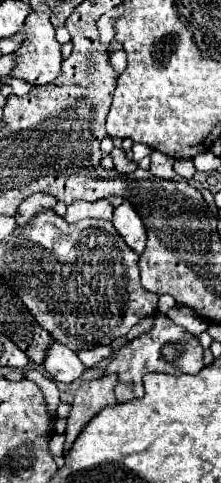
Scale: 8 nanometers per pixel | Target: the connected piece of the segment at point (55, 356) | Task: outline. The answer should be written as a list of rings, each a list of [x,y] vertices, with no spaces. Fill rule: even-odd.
[[[53,342],[49,346],[43,366],[53,376],[53,380],[67,384],[81,378],[81,374],[87,370],[85,364],[77,358],[77,354],[59,342]]]

